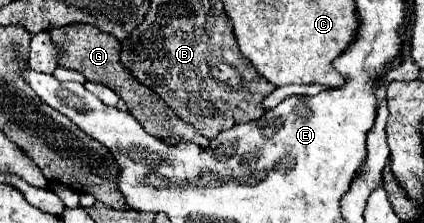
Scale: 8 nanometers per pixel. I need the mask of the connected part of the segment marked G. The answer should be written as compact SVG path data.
M75 23L75 25L67 25L67 27L51 27L49 29L51 41L55 47L59 47L59 51L63 55L59 55L59 67L67 67L73 71L79 71L85 75L87 81L93 83L103 83L109 89L113 89L129 107L129 113L143 125L143 129L157 137L163 139L171 145L177 145L181 141L187 143L195 143L201 149L209 147L209 139L203 137L195 127L183 123L165 103L163 99L159 99L159 95L155 95L151 89L135 83L135 79L131 79L131 75L127 75L127 71L123 71L123 65L119 63L119 41L113 35L101 33L99 29L85 25L85 23Z

